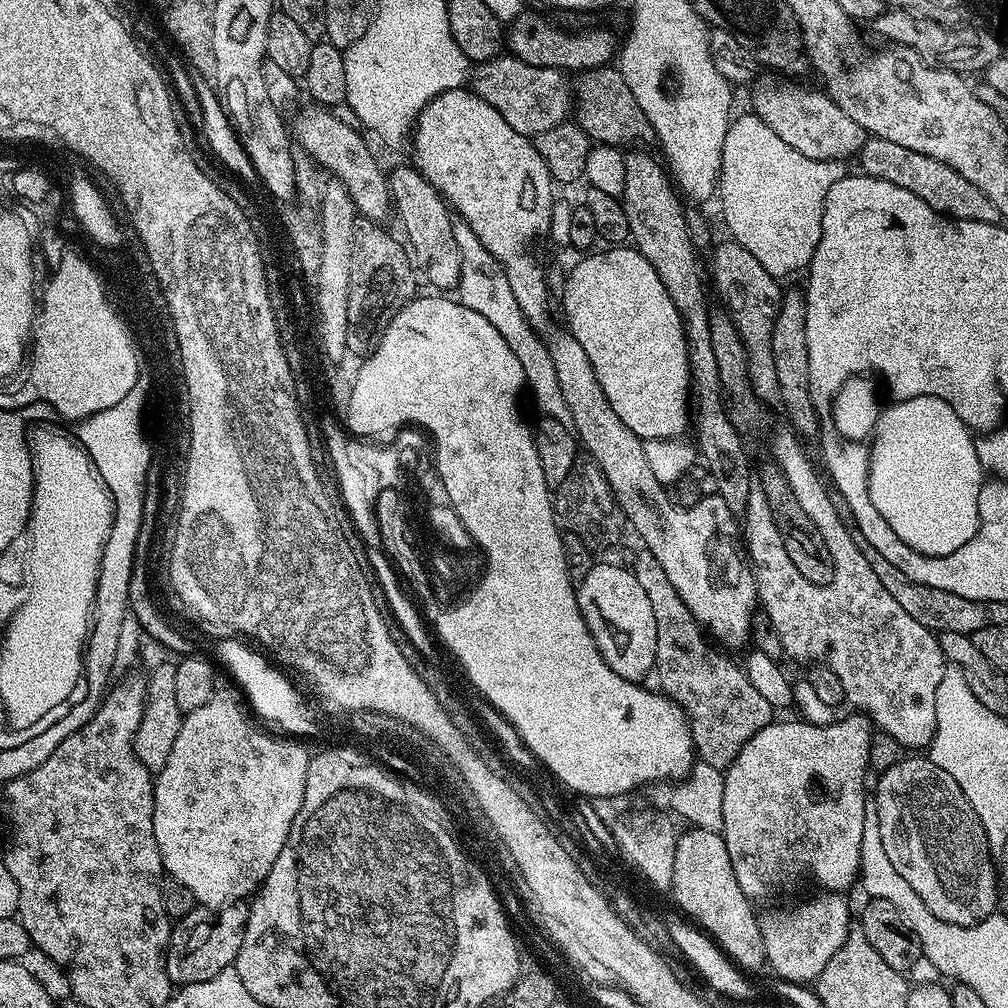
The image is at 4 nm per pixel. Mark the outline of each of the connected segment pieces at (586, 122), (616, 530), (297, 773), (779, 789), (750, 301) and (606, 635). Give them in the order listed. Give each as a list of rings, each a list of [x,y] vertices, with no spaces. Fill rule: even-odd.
[[[619,67],[593,68],[585,71],[580,78],[580,85],[575,85],[574,88],[574,120],[575,123],[580,125],[582,131],[588,135],[589,141],[600,146],[625,146],[624,144],[632,144],[628,146],[648,146],[644,144],[653,143],[654,133],[650,122],[644,111],[638,106],[634,94],[630,94],[630,86],[626,86],[626,78],[622,78]]]
[[[584,458],[576,463],[570,474],[566,474],[566,478],[562,478],[560,485],[555,488],[554,511],[557,521],[593,550],[618,543],[624,528],[626,532],[624,511],[614,498],[614,490],[610,490],[610,482],[606,482],[602,470],[591,458]]]
[[[221,687],[204,705],[198,706],[198,710],[185,715],[182,726],[178,730],[178,738],[174,738],[174,747],[170,749],[170,758],[166,758],[166,766],[162,766],[162,770],[155,773],[154,776],[154,838],[158,842],[164,871],[171,879],[177,880],[182,886],[186,886],[193,892],[197,905],[209,910],[219,910],[227,904],[247,901],[264,883],[278,854],[282,854],[282,846],[286,846],[290,826],[302,806],[301,792],[304,792],[303,788],[305,788],[304,768],[309,762],[310,752],[303,748],[303,743],[297,742],[295,739],[275,740],[270,733],[263,732],[259,726],[261,727],[246,707],[244,696],[235,687]]]
[[[852,714],[849,720],[837,719],[826,726],[810,724],[803,719],[784,720],[768,724],[741,747],[740,752],[723,773],[725,790],[723,791],[723,838],[726,842],[726,854],[730,854],[730,866],[734,866],[734,878],[738,878],[738,886],[749,898],[756,896],[768,896],[775,888],[783,886],[787,880],[796,880],[799,876],[809,876],[819,887],[832,892],[847,891],[851,884],[857,883],[860,875],[860,855],[862,854],[862,830],[864,829],[864,779],[870,773],[868,755],[870,754],[870,742],[874,735],[874,725],[863,714]]]
[[[725,239],[725,244],[720,244],[716,249],[713,247],[712,252],[712,282],[710,284],[716,287],[716,292],[720,295],[723,307],[726,309],[733,322],[736,323],[737,330],[740,331],[740,337],[744,343],[744,349],[748,355],[748,373],[752,379],[752,393],[755,394],[765,405],[779,405],[780,395],[778,394],[778,374],[774,374],[774,350],[772,349],[772,331],[774,330],[774,322],[776,315],[780,309],[780,297],[782,295],[781,281],[777,277],[766,274],[766,270],[762,266],[762,262],[758,262],[758,258],[754,258],[754,254],[750,254],[750,250],[746,250],[737,244],[735,240]]]
[[[593,563],[590,574],[586,574],[586,578],[578,582],[576,601],[582,618],[610,670],[627,680],[643,681],[643,676],[655,669],[657,627],[650,598],[642,591],[631,567]]]

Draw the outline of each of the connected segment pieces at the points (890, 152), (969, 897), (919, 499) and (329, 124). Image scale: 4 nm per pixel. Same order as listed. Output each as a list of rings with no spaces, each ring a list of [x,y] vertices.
[[[868,136],[858,153],[859,171],[870,178],[878,178],[882,182],[894,182],[894,186],[902,186],[902,190],[910,190],[914,198],[922,198],[926,206],[933,208],[941,216],[954,220],[973,220],[995,224],[1000,220],[1000,211],[974,182],[966,182],[958,170],[946,166],[946,162],[938,162],[938,158],[930,158],[926,154],[918,154],[918,150],[906,150],[906,146],[898,146],[898,142],[886,142],[886,138]]]
[[[902,758],[885,772],[879,773],[878,779],[880,781],[876,784],[874,807],[878,810],[878,830],[882,833],[882,846],[894,870],[898,870],[898,874],[902,874],[906,882],[910,882],[910,890],[914,890],[914,894],[918,894],[918,898],[926,902],[926,910],[930,910],[930,914],[934,914],[934,918],[942,922],[950,922],[963,928],[993,915],[997,911],[998,868],[994,863],[993,853],[988,850],[982,822],[978,822],[958,782],[954,782],[954,778],[950,778],[950,774],[942,770],[942,766],[927,758]]]
[[[917,395],[914,398],[893,401],[887,409],[886,407],[879,413],[876,425],[873,429],[870,443],[870,456],[867,457],[868,465],[868,493],[870,494],[871,504],[886,522],[890,523],[890,528],[894,530],[894,534],[902,536],[904,540],[908,540],[910,544],[914,544],[916,548],[930,552],[930,554],[944,554],[954,550],[958,544],[962,544],[974,530],[974,504],[981,494],[981,486],[986,475],[985,469],[982,470],[982,462],[976,448],[977,441],[969,431],[965,423],[958,417],[956,410],[946,403],[944,399],[940,399],[934,395]]]
[[[315,102],[309,103],[309,105],[309,108],[302,109],[297,114],[296,121],[290,124],[290,132],[295,143],[323,171],[328,170],[327,173],[343,182],[356,206],[357,213],[363,219],[385,221],[384,218],[392,210],[388,179],[385,171],[380,170],[375,156],[364,140],[365,135],[340,122],[327,107]]]

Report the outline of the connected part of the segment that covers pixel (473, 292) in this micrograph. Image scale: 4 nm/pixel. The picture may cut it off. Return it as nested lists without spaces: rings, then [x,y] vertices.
[[[463,222],[453,223],[454,242],[458,242],[458,254],[462,260],[460,282],[458,285],[458,299],[474,314],[482,314],[502,338],[514,350],[518,362],[522,362],[522,370],[527,387],[532,387],[532,396],[540,408],[552,408],[551,415],[556,418],[567,417],[568,411],[562,404],[562,390],[558,390],[558,374],[554,374],[554,362],[550,362],[550,354],[546,346],[538,339],[536,331],[529,326],[522,310],[518,310],[518,302],[514,302],[514,294],[510,286],[504,283],[504,270],[499,262],[492,257],[490,250],[478,242],[478,234],[470,230],[470,226]]]

